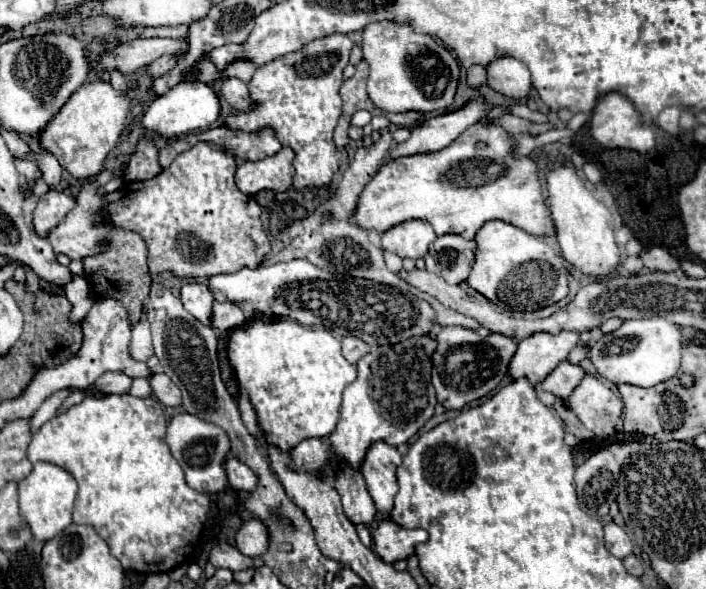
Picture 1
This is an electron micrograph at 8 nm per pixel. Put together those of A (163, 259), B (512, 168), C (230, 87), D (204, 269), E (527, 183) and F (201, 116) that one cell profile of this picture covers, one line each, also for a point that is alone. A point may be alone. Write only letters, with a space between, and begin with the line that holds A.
A D
B E
C
F

